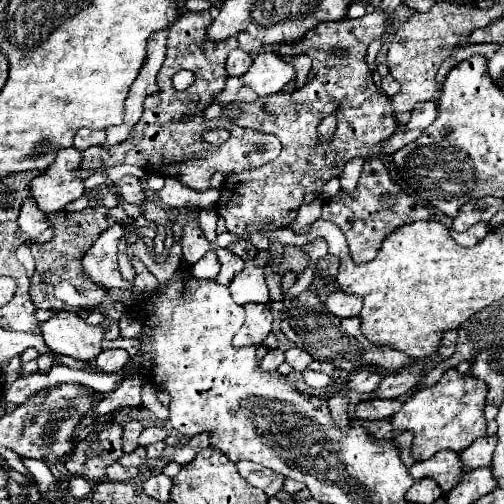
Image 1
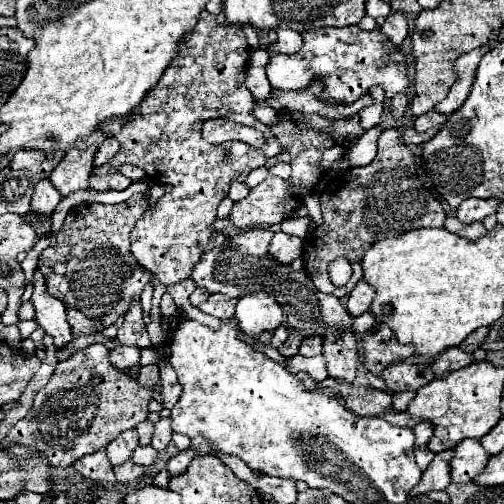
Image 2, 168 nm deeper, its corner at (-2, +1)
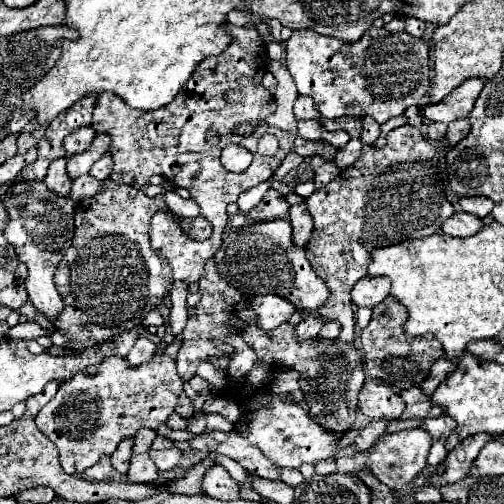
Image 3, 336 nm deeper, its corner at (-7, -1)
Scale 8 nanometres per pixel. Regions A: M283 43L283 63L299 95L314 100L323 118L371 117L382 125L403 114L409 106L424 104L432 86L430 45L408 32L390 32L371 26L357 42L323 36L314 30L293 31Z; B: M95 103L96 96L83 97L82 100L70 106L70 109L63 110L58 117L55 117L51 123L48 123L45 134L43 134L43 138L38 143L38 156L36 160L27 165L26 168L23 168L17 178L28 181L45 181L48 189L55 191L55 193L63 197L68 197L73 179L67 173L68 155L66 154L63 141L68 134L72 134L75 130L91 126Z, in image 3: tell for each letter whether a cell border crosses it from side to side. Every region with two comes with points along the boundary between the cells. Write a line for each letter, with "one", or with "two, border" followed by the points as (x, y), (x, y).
A: one
B: two, border (66, 157), (59, 157), (48, 166), (44, 180)

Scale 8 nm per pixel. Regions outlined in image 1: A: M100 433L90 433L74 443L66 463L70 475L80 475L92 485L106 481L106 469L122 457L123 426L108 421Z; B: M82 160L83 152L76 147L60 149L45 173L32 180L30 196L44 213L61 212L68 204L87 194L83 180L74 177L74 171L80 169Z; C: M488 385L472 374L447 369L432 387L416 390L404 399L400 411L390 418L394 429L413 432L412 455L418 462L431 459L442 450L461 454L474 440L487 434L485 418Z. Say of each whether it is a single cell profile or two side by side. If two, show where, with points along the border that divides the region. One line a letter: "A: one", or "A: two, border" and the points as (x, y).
A: one
B: one
C: one

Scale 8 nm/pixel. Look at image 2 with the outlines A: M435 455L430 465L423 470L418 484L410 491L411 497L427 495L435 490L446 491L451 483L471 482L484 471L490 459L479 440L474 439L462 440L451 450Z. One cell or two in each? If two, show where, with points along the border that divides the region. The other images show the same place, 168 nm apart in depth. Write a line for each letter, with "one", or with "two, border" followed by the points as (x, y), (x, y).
A: two, border (451, 450), (452, 457), (448, 463), (451, 482)

